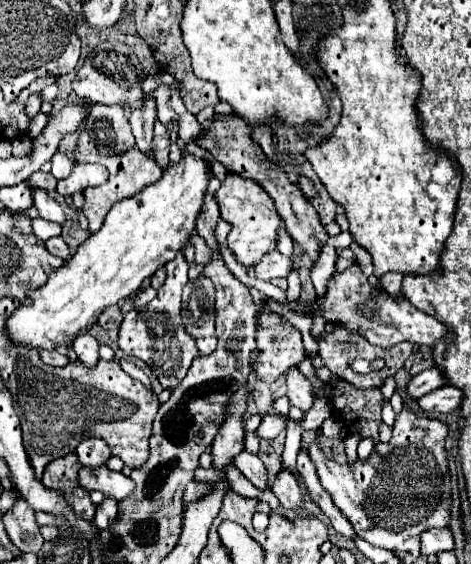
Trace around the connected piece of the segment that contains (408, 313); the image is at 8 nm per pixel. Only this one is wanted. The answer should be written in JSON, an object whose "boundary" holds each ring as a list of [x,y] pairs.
{"boundary":[[[356,263],[350,265],[342,275],[334,275],[330,279],[328,293],[320,307],[326,321],[336,321],[352,331],[358,331],[378,347],[396,345],[400,341],[412,341],[416,345],[432,347],[434,343],[438,343],[438,339],[444,339],[448,335],[448,329],[440,321],[430,319],[430,315],[418,311],[414,305],[410,305],[408,299],[400,297],[396,301],[388,293],[372,287]]]}

